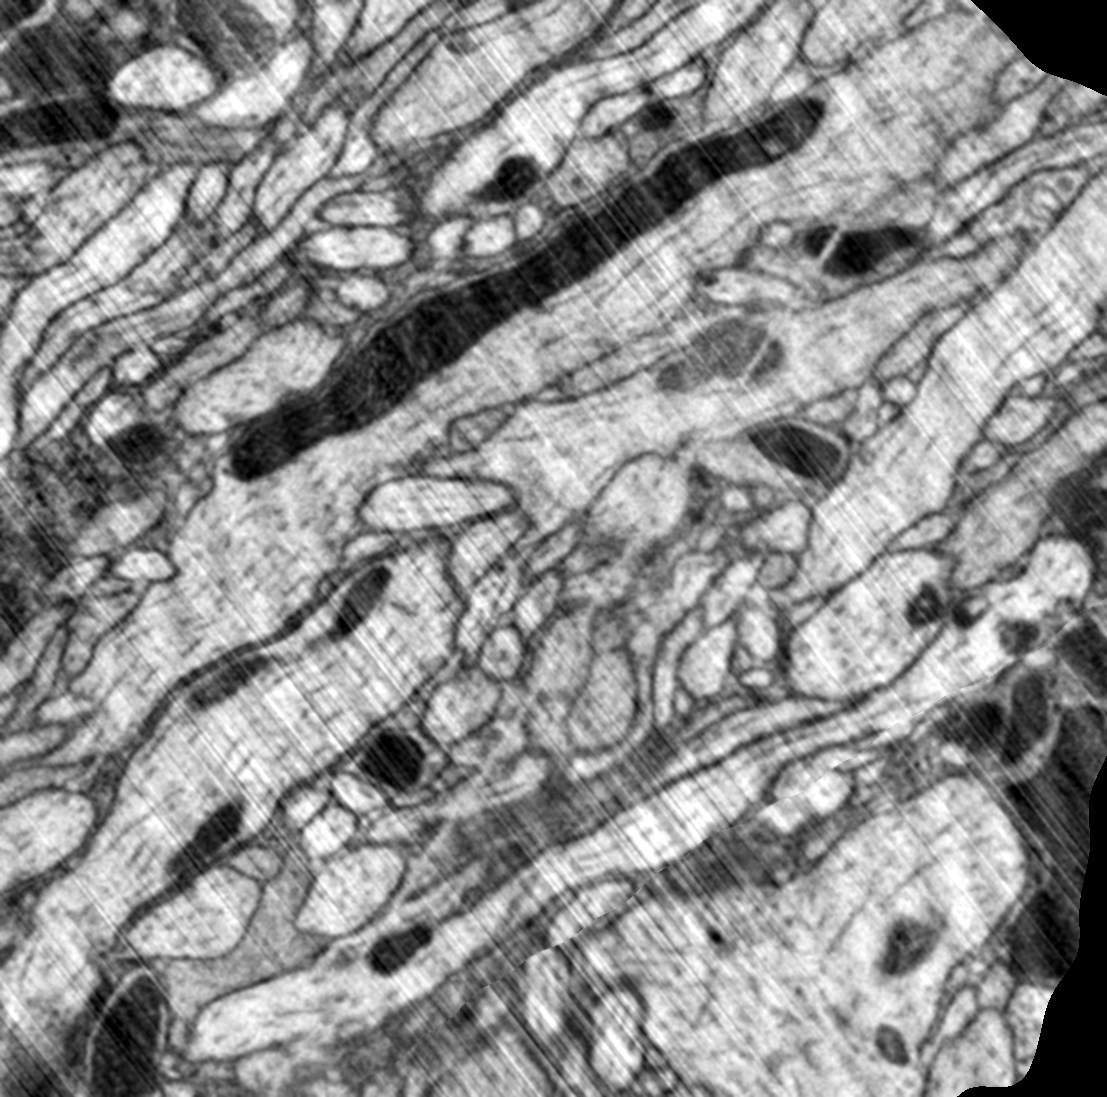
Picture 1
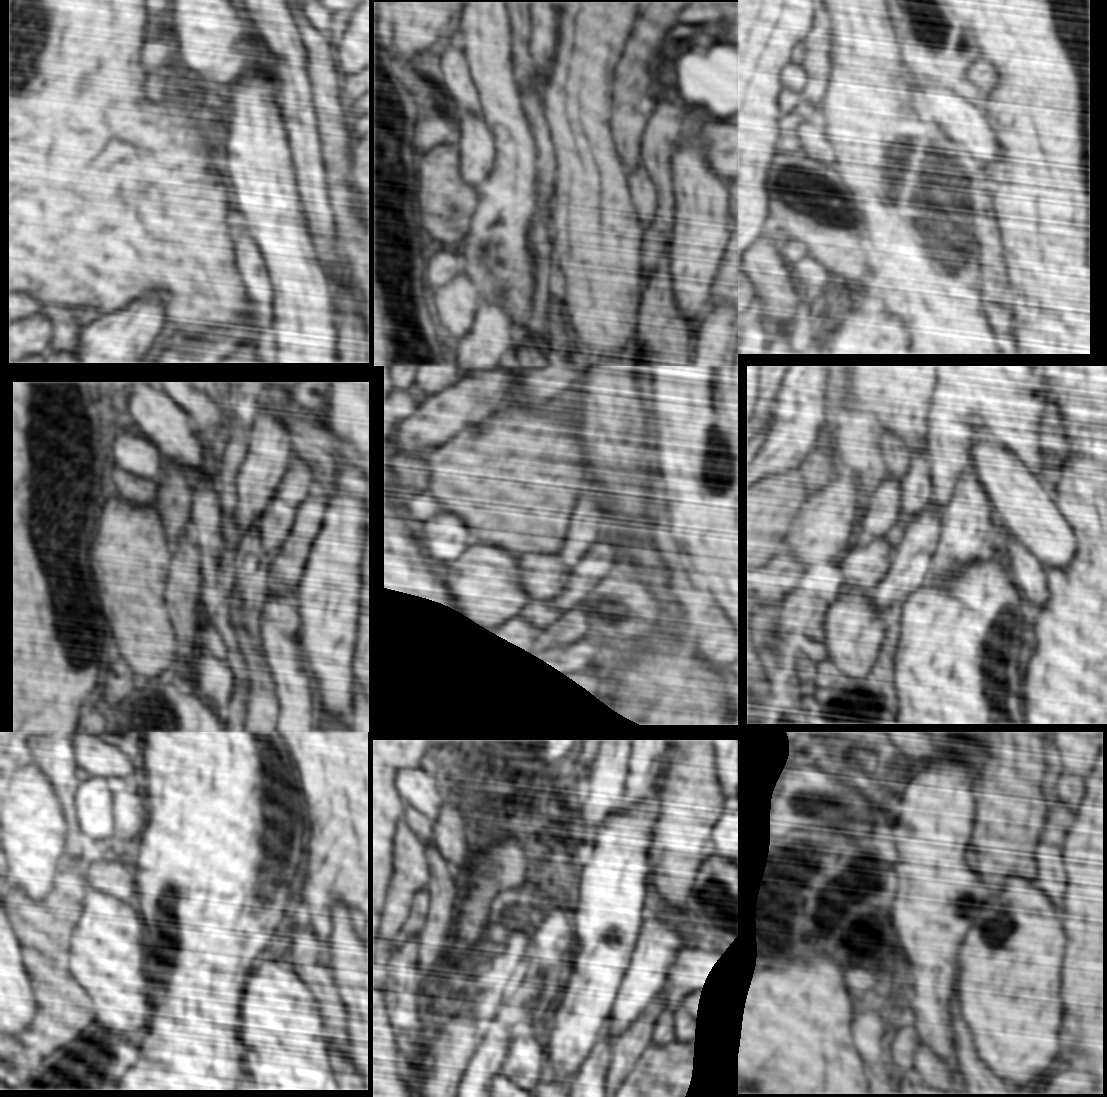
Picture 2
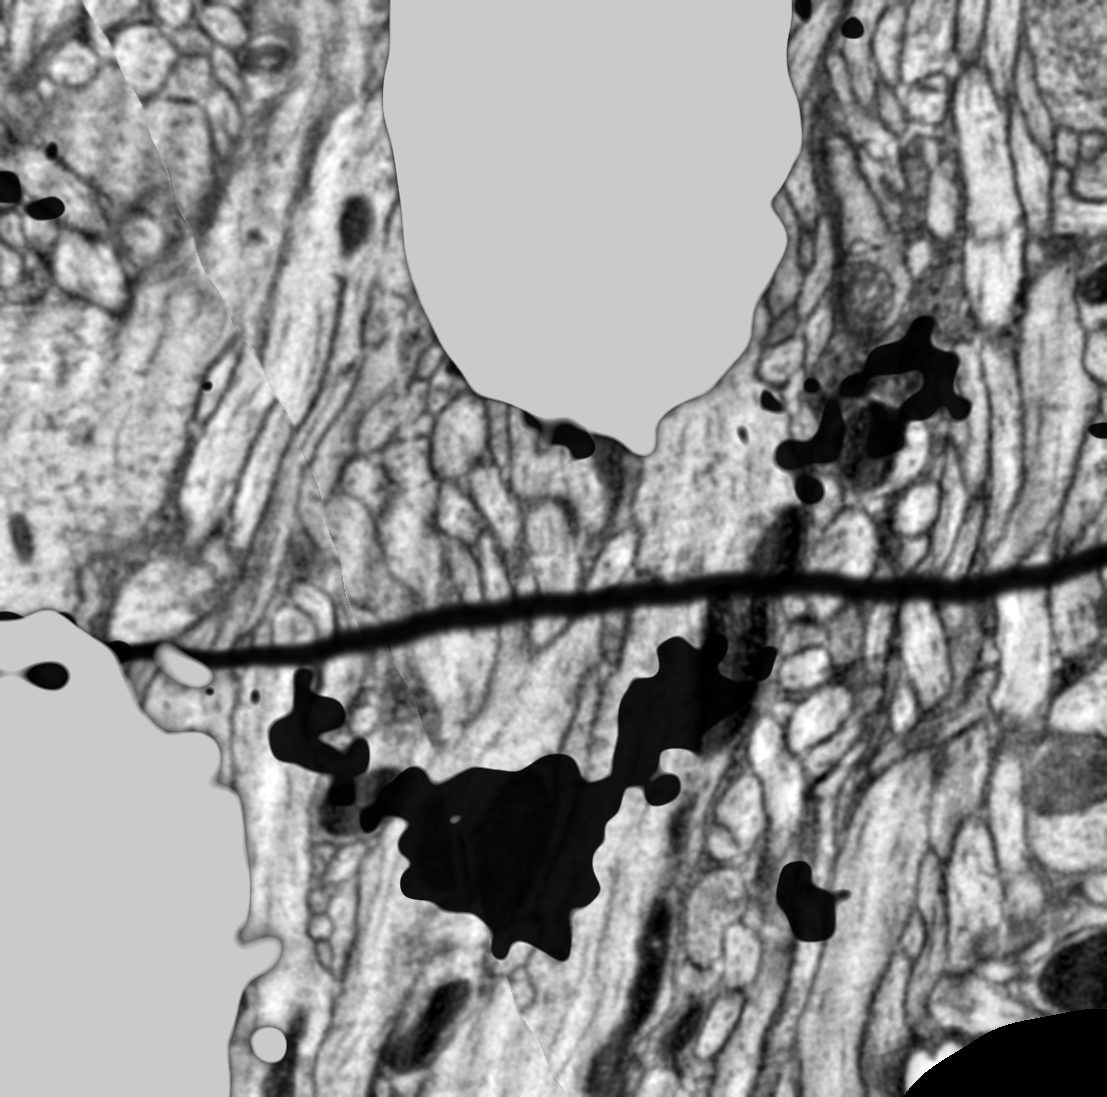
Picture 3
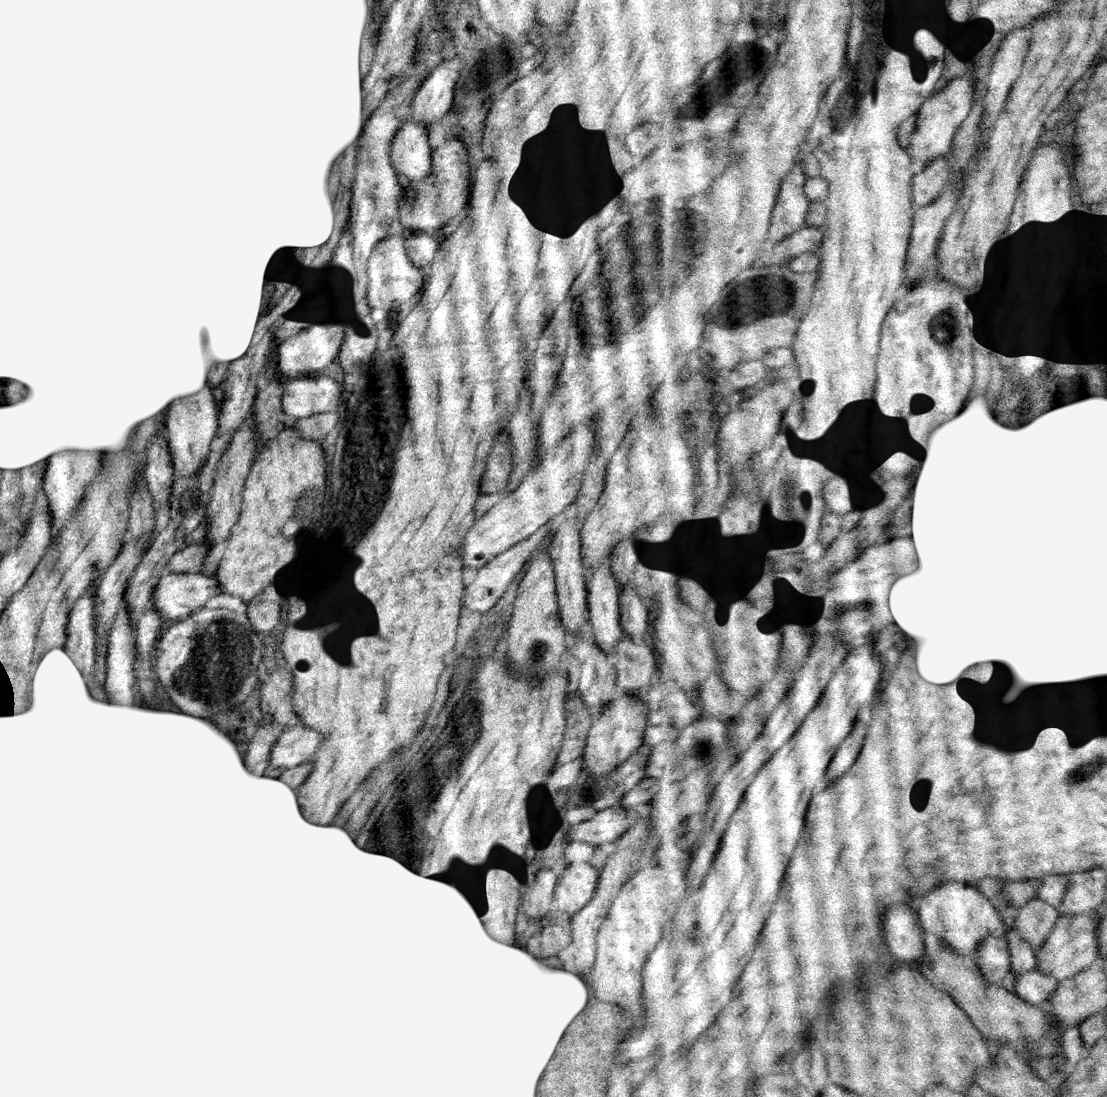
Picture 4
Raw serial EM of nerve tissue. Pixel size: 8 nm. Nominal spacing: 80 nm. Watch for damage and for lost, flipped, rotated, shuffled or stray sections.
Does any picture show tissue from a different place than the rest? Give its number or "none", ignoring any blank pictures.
none

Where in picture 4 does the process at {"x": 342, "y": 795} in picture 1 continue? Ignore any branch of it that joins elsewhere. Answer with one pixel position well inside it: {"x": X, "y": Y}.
{"x": 606, "y": 826}

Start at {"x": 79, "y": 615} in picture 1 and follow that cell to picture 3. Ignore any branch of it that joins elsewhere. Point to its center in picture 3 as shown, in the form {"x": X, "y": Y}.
{"x": 787, "y": 277}

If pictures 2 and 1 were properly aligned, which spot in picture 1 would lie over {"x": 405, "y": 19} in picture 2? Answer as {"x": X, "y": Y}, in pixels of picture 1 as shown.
{"x": 751, "y": 92}

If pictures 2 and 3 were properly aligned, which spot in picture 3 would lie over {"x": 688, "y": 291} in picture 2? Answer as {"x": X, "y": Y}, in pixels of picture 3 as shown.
{"x": 973, "y": 855}

